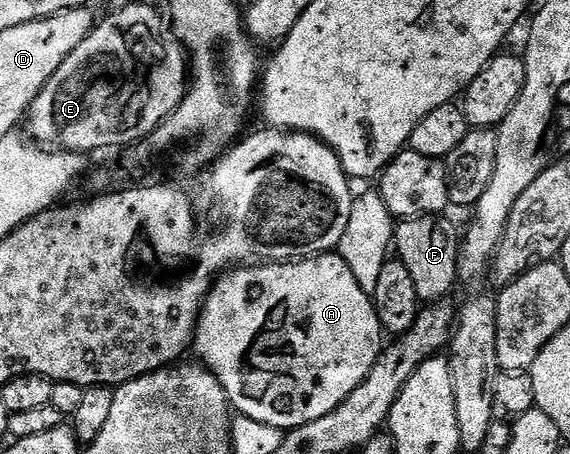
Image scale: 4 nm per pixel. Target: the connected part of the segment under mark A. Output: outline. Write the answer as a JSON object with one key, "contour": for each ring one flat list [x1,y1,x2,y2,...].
{"contour":[[338,252,321,253,318,257,304,257,282,263,255,263,250,267,239,267,234,271,224,272,212,285,195,322,193,353,195,349,196,355,199,356,196,358,214,373,227,393,227,400,230,401,231,408,236,414,257,419,257,423,269,423,269,427,277,427,284,431,296,429,305,423,313,423,313,419,329,415,329,411,333,411,342,401,346,401,351,394,351,390,357,384,355,361,363,361,367,357,367,317,369,321,374,315,374,300,358,286,353,272]]}

